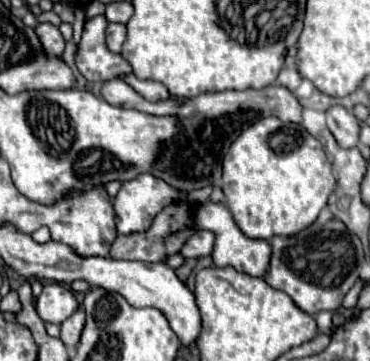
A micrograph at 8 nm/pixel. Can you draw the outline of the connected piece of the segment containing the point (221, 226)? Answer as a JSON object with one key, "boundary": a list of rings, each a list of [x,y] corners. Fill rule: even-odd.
{"boundary":[[[214,202],[200,204],[198,212],[194,214],[194,224],[198,224],[198,228],[202,230],[212,230],[216,234],[216,244],[212,252],[216,266],[232,266],[238,272],[244,272],[250,276],[260,276],[260,278],[266,276],[270,266],[270,242],[244,236],[242,230],[236,226],[230,210],[224,204],[214,204]]]}

